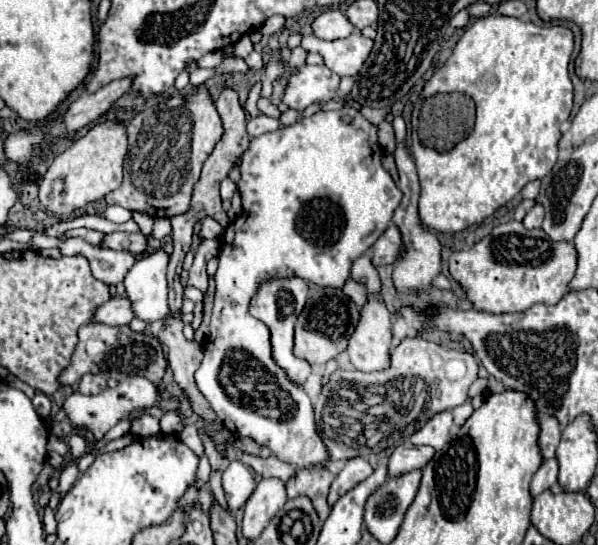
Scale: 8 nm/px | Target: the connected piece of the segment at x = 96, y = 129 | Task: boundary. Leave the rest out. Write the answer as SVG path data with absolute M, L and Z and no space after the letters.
M106 119L104 123L94 125L84 137L74 141L50 163L40 185L40 203L56 215L70 215L74 209L102 199L106 193L120 187L124 157L126 123L118 119Z

